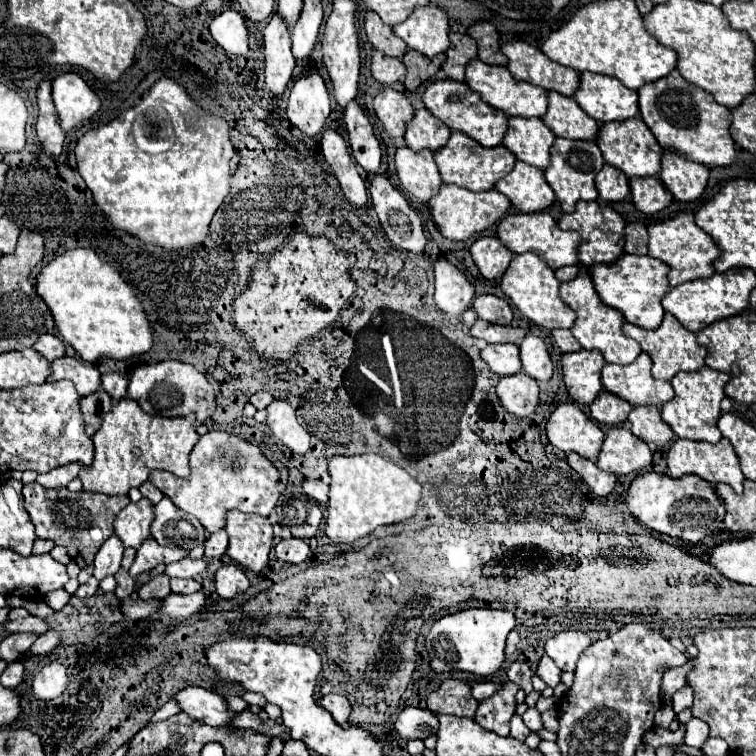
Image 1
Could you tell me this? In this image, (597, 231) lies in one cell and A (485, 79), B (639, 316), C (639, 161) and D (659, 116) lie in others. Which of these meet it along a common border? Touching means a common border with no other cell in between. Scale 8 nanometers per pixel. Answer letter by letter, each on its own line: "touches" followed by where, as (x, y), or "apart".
A: apart
B: touches (606, 263)
C: apart
D: apart

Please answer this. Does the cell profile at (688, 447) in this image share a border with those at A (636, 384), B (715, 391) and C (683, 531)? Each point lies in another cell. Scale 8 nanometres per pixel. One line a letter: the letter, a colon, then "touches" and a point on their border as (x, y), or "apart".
A: apart
B: touches (698, 440)
C: touches (690, 474)

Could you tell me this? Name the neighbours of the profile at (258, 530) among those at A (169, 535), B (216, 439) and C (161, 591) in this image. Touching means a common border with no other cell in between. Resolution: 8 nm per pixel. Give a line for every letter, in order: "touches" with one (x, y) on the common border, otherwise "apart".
A: apart
B: touches (242, 512)
C: apart

